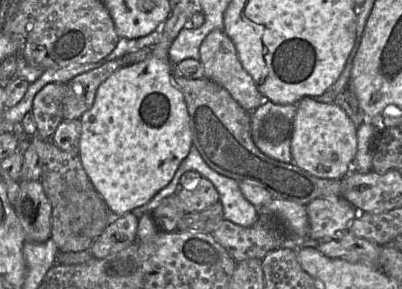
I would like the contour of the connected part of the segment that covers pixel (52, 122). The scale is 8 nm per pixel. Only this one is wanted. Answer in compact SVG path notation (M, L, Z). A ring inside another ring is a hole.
M50 83L35 95L31 112L37 126L36 135L41 139L51 139L63 121L65 92L65 84Z

